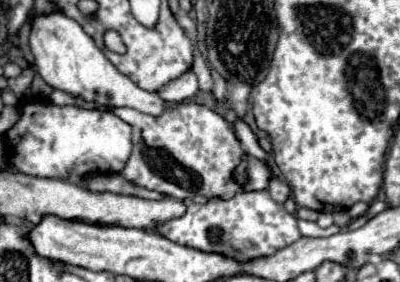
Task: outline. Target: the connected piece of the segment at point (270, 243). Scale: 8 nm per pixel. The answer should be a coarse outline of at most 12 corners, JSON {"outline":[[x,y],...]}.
{"outline":[[268,192],[206,204],[158,228],[182,246],[246,262],[300,238]]}

